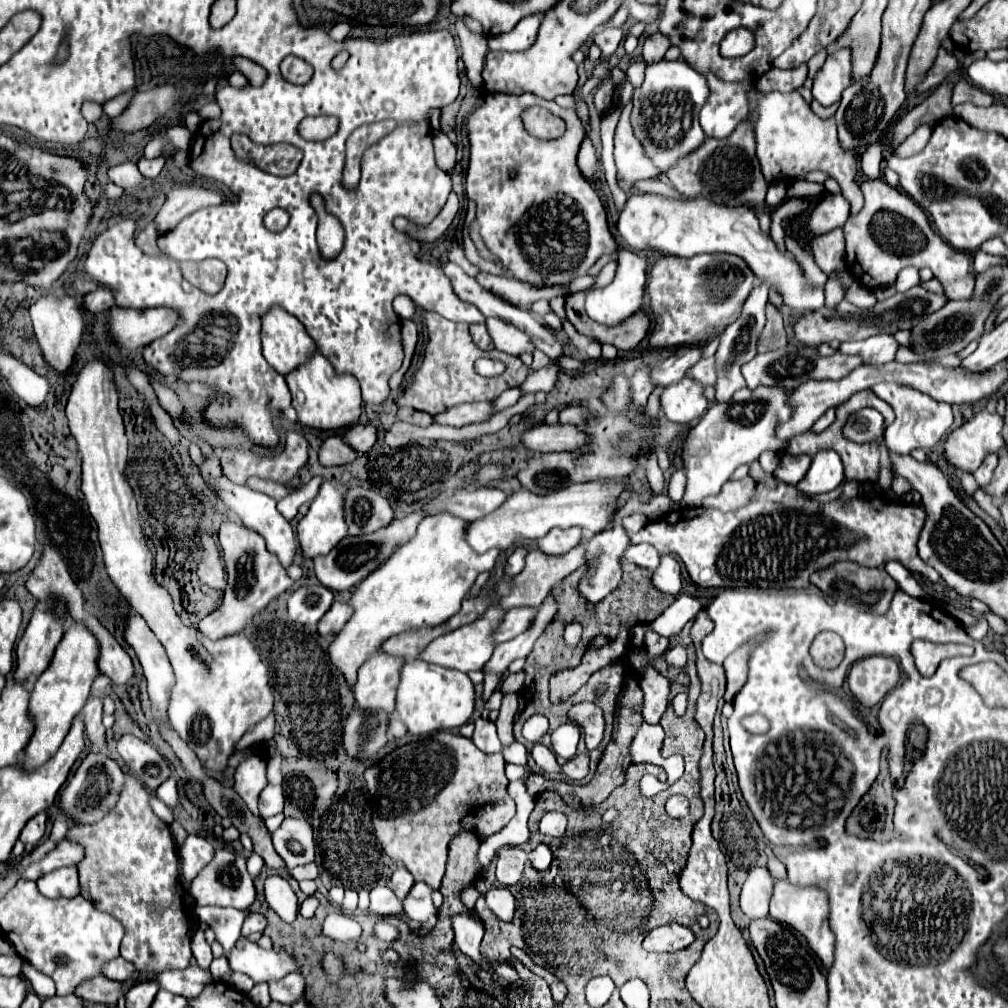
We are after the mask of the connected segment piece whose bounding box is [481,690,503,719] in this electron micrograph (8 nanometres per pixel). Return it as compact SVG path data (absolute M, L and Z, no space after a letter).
M495 690L495 692L493 692L493 696L485 702L481 717L487 719L491 710L499 710L499 706L501 706L501 698L503 698L503 692Z

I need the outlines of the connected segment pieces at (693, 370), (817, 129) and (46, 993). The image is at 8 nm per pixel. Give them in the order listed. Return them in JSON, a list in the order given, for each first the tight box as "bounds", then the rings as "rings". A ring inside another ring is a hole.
[{"bounds":[687,358,715,386],"rings":[[[701,358],[697,364],[693,364],[689,370],[687,370],[687,378],[699,382],[701,386],[713,386],[715,384],[715,358]]]},{"bounds":[749,90,863,216],"rings":[[[757,90],[749,92],[751,108],[759,110],[759,120],[755,122],[755,140],[757,140],[757,158],[767,182],[773,180],[795,180],[803,178],[811,170],[827,172],[841,186],[843,198],[851,206],[851,216],[863,206],[863,194],[855,182],[857,174],[857,152],[843,152],[839,148],[839,138],[835,132],[835,120],[821,120],[809,108],[799,92],[769,92],[759,94]]]},{"bounds":[21,962,55,998],"rings":[[[25,962],[25,964],[23,964],[21,974],[31,982],[31,986],[33,986],[33,990],[35,990],[35,994],[37,994],[37,996],[41,996],[41,998],[55,996],[55,984],[53,984],[53,980],[51,980],[49,976],[45,976],[45,974],[37,972],[29,962]]]}]

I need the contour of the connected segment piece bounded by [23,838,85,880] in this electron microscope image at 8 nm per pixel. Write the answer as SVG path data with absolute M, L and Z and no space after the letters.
M63 838L43 860L31 864L25 872L23 872L23 878L27 880L39 880L43 874L47 872L53 872L61 866L77 866L85 854L83 854L83 846L75 840L69 840L69 838Z

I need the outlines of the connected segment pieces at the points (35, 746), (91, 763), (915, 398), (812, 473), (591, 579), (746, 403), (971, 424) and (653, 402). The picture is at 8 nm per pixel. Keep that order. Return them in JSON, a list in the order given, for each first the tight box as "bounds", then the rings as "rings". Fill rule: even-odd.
[{"bounds":[19,622,99,772],"rings":[[[75,622],[75,624],[71,624],[71,628],[67,628],[65,636],[61,638],[61,642],[55,650],[55,656],[53,656],[49,668],[39,676],[39,680],[35,682],[35,688],[31,692],[29,714],[33,718],[35,730],[31,734],[29,744],[25,746],[25,754],[19,762],[23,766],[23,770],[33,772],[45,760],[49,760],[61,746],[63,738],[67,736],[67,732],[71,728],[73,718],[85,706],[91,684],[99,672],[97,670],[97,652],[99,652],[97,640],[85,626]]]},{"bounds":[59,752,125,824],"rings":[[[89,752],[83,758],[83,762],[79,764],[71,782],[61,792],[61,800],[59,800],[61,812],[65,816],[69,816],[71,822],[79,820],[79,824],[93,824],[93,822],[101,820],[117,804],[119,792],[123,788],[123,778],[125,778],[125,774],[113,758],[109,758],[107,754]]]},{"bounds":[871,382,953,454],"rings":[[[881,382],[881,384],[875,384],[871,390],[879,398],[891,402],[895,408],[897,418],[891,426],[885,428],[885,436],[883,436],[885,446],[895,454],[909,454],[915,448],[931,450],[943,438],[943,434],[947,434],[949,426],[953,424],[953,412],[951,412],[949,404],[937,402],[931,396],[927,396],[911,386],[897,384],[897,382]]]},{"bounds":[797,450,843,496],"rings":[[[823,450],[813,456],[811,468],[807,476],[797,484],[797,490],[807,496],[815,496],[835,490],[841,482],[843,482],[843,464],[839,460],[839,454],[833,450]]]},{"bounds":[577,524,629,604],"rings":[[[613,524],[611,528],[595,534],[587,542],[587,546],[585,546],[587,572],[583,574],[583,578],[579,580],[579,586],[577,586],[577,590],[585,602],[597,604],[599,600],[603,600],[607,594],[611,594],[619,586],[619,582],[621,582],[621,558],[623,558],[627,546],[629,546],[629,536],[621,524]]]},{"bounds":[681,386,791,508],"rings":[[[759,386],[757,390],[749,390],[749,388],[739,390],[731,402],[713,404],[699,420],[699,424],[685,434],[683,440],[681,462],[687,476],[687,484],[681,506],[689,506],[689,508],[701,506],[703,498],[711,494],[719,494],[721,486],[729,480],[729,476],[737,466],[757,460],[759,454],[765,450],[779,452],[787,448],[787,442],[775,440],[775,432],[773,432],[775,424],[787,420],[787,416],[791,414],[787,400],[789,394],[783,388]]]},{"bounds":[945,410,1005,472],"rings":[[[981,410],[965,422],[961,428],[953,430],[945,440],[945,460],[953,468],[963,472],[975,472],[987,454],[999,452],[1005,444],[1001,438],[1003,418],[999,414],[989,414]]]},{"bounds":[645,388,663,422],"rings":[[[663,388],[653,390],[651,400],[647,402],[647,408],[645,408],[645,416],[649,416],[653,422],[659,420],[659,392],[661,392],[661,390],[663,390]]]}]

